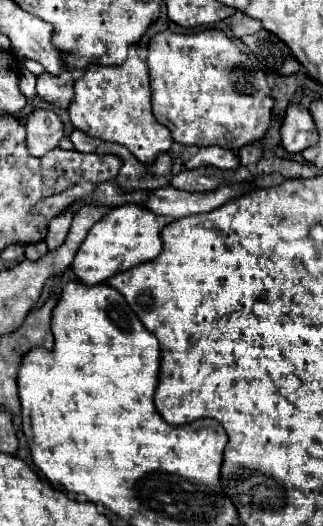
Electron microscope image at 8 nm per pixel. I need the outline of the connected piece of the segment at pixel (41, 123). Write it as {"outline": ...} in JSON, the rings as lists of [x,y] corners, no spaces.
{"outline":[[[38,109],[28,115],[26,121],[26,143],[28,151],[34,157],[42,157],[54,147],[58,147],[58,141],[64,137],[64,125],[58,119],[58,115],[50,109]]]}

